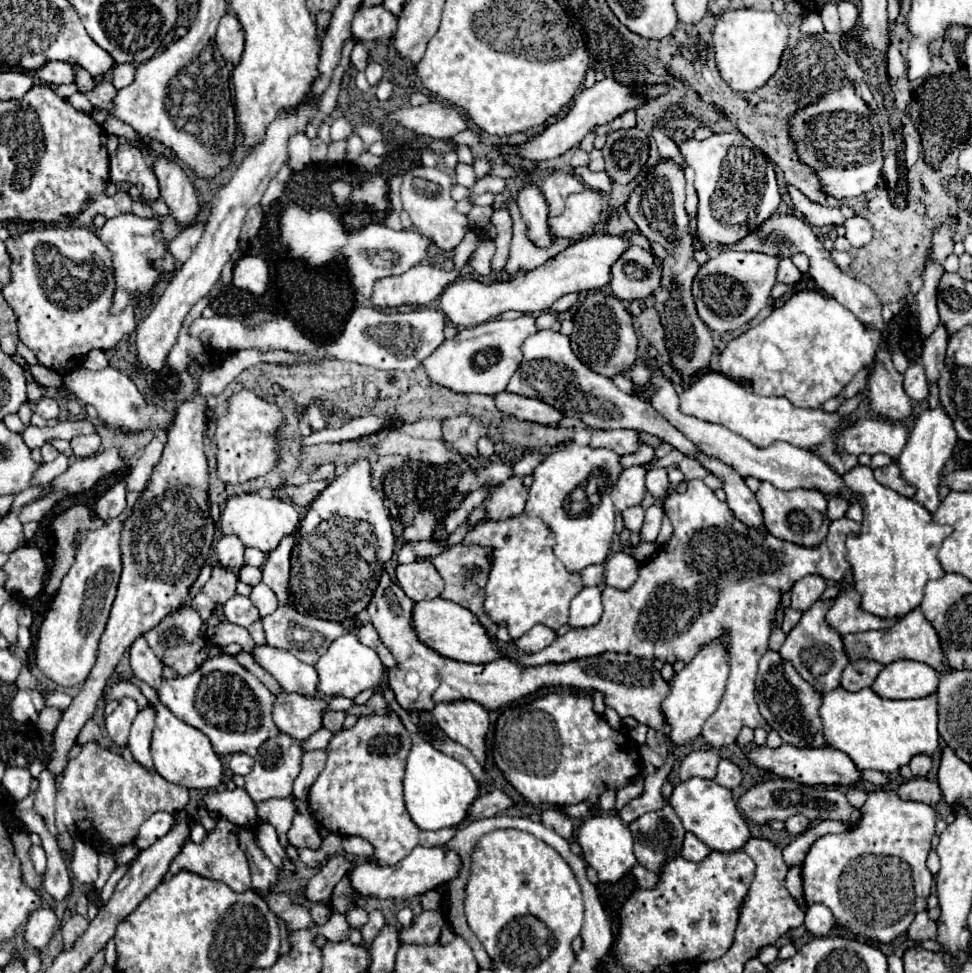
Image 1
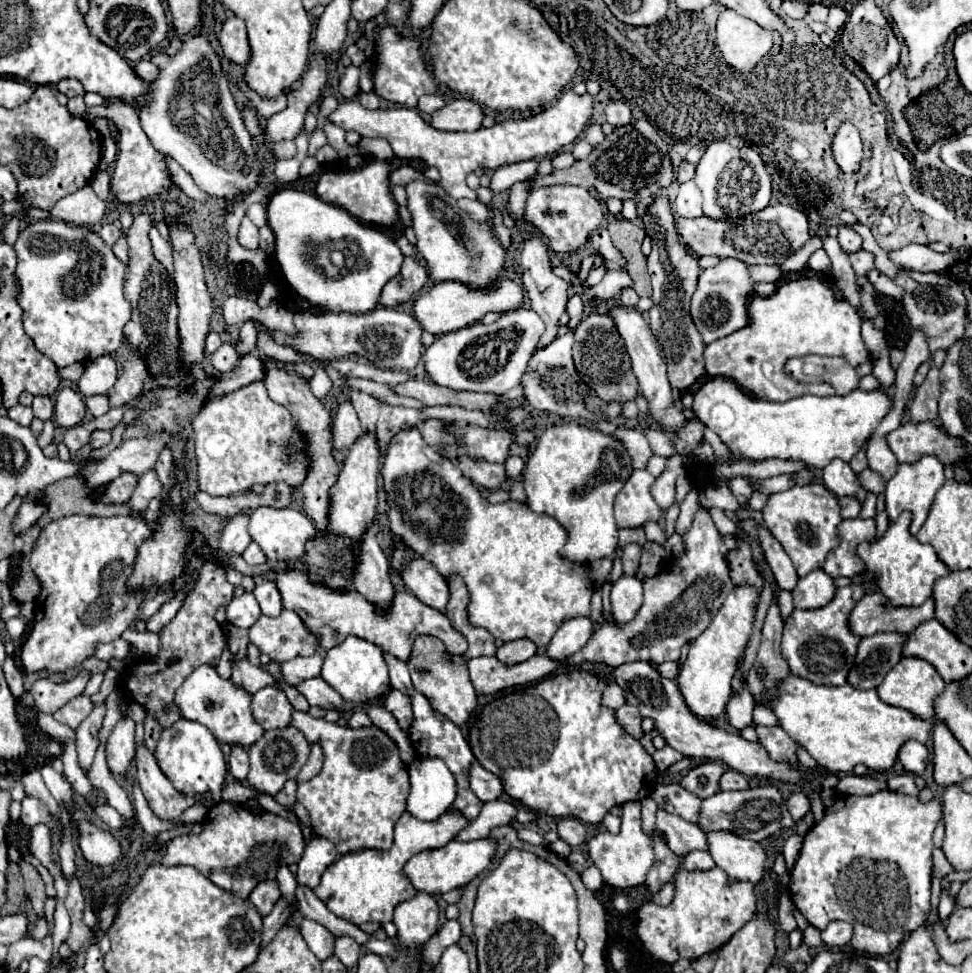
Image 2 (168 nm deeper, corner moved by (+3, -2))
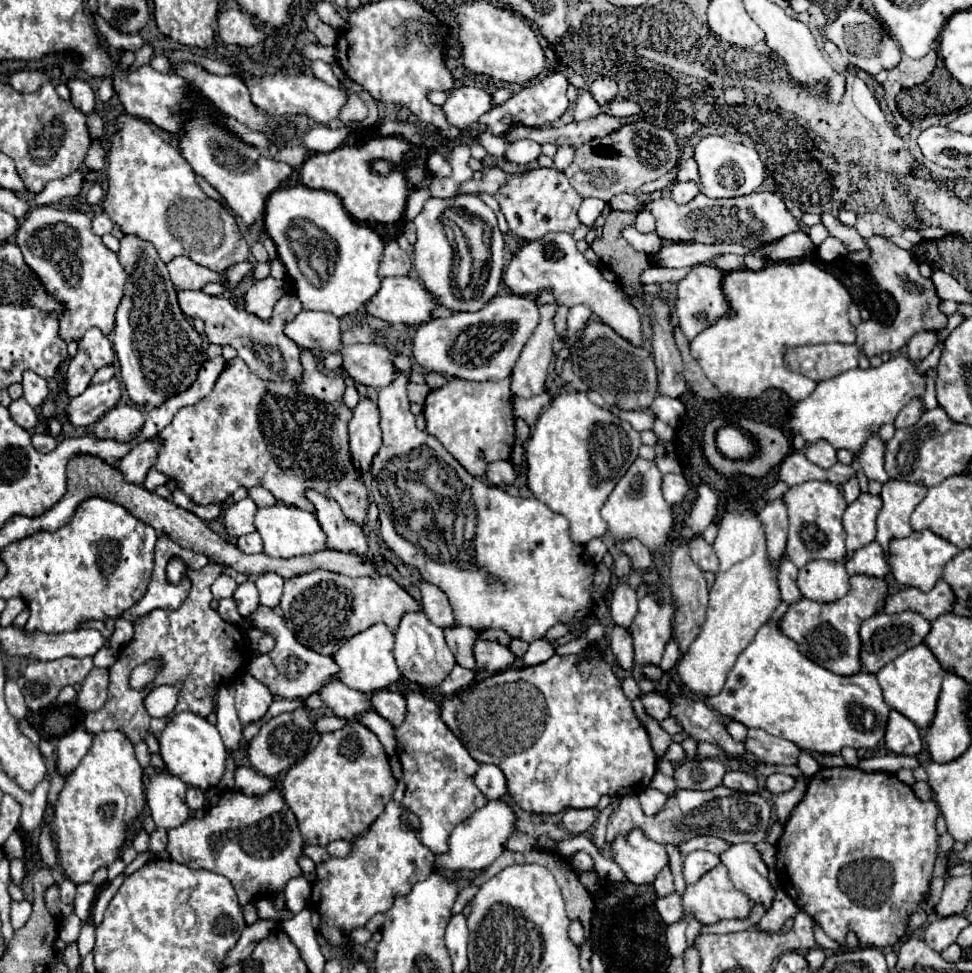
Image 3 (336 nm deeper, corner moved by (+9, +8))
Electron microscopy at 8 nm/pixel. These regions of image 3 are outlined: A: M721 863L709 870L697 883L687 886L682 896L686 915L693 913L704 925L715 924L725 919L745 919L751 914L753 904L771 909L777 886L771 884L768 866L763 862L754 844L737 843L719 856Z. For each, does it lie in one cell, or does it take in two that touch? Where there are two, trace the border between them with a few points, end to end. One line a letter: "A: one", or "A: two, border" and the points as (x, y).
A: two, border (721, 862), (727, 870), (728, 877), (732, 883), (752, 904)

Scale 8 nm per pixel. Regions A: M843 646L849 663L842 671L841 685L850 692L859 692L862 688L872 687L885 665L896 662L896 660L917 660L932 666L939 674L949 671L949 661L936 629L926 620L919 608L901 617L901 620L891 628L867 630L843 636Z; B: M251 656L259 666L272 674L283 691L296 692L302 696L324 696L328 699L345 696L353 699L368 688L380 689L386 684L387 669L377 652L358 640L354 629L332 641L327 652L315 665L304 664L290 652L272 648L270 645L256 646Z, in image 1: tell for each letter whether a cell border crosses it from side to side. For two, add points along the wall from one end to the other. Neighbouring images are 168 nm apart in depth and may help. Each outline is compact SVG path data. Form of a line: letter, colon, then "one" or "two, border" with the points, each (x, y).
A: two, border (849, 661), (865, 658), (874, 659), (885, 664)
B: two, border (315, 665), (318, 676), (318, 695)

